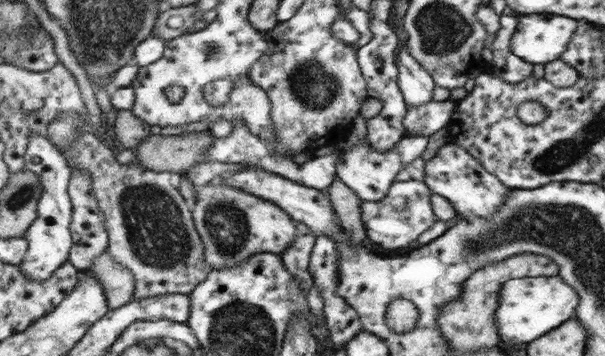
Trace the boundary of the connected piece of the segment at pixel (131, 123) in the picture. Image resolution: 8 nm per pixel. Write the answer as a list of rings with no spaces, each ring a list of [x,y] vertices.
[[[120,110],[115,119],[115,135],[127,149],[135,148],[150,136],[150,124],[140,119],[132,110]]]

